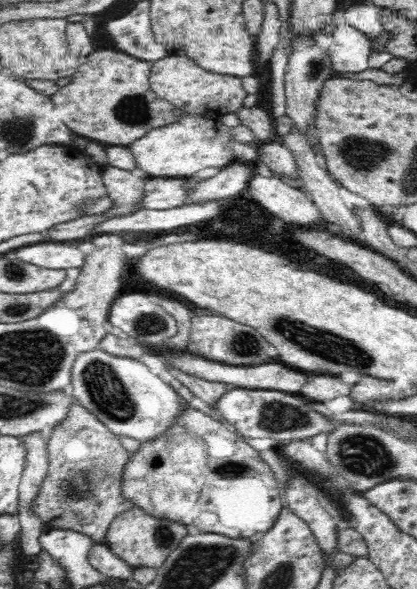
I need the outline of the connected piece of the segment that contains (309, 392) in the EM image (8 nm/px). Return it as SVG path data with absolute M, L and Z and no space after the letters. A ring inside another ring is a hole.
M315 374L311 375L299 394L309 400L323 403L330 398L349 395L354 386L355 384L343 382L337 375Z

